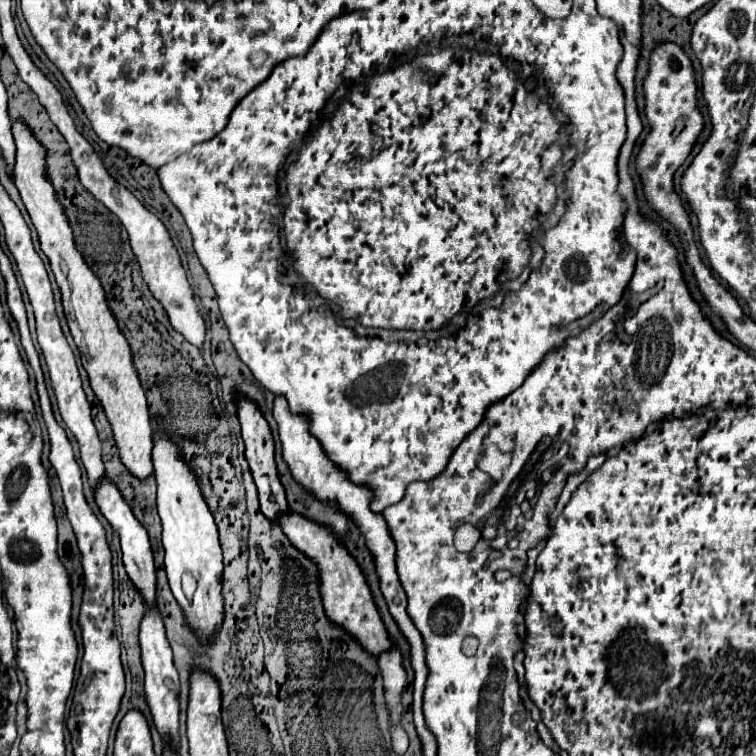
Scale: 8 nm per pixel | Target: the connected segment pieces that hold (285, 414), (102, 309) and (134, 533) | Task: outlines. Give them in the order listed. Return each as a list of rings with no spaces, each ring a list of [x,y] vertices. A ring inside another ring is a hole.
[[[283,396],[275,398],[273,416],[279,424],[279,438],[281,438],[281,446],[283,446],[283,458],[289,464],[289,470],[295,476],[295,480],[301,482],[307,488],[307,492],[311,492],[319,500],[337,502],[353,518],[353,522],[361,528],[361,532],[365,534],[365,542],[367,542],[371,554],[375,556],[377,574],[379,574],[379,582],[381,582],[381,592],[387,600],[389,612],[393,614],[395,622],[399,624],[401,632],[405,634],[405,638],[411,644],[411,664],[413,664],[413,670],[415,670],[413,720],[415,720],[419,736],[423,736],[423,734],[427,734],[427,724],[425,724],[425,716],[423,716],[423,690],[425,690],[425,682],[427,682],[427,676],[429,676],[429,668],[427,668],[427,662],[425,662],[425,642],[423,642],[421,632],[415,628],[413,620],[407,614],[407,594],[405,594],[405,590],[399,582],[399,576],[397,576],[397,568],[395,568],[395,552],[397,550],[395,550],[395,540],[391,536],[391,530],[387,528],[387,520],[383,518],[383,514],[371,510],[373,490],[371,488],[353,488],[355,484],[351,484],[347,472],[343,468],[337,468],[337,464],[333,464],[333,460],[323,450],[321,442],[309,432],[311,420],[305,414],[293,414]]]
[[[23,118],[13,120],[13,138],[17,146],[15,166],[13,166],[15,186],[33,220],[33,226],[37,228],[41,250],[49,258],[51,270],[61,288],[63,310],[69,320],[69,330],[81,352],[81,360],[89,374],[91,388],[101,400],[107,418],[111,420],[115,442],[119,446],[119,454],[125,468],[133,476],[147,478],[149,474],[153,474],[151,422],[149,422],[147,396],[141,388],[141,380],[133,364],[131,346],[127,344],[127,338],[123,336],[117,324],[117,318],[113,316],[107,304],[105,290],[101,286],[99,276],[89,268],[87,262],[81,262],[81,252],[77,250],[73,228],[47,174],[47,148],[33,136],[31,128],[23,124]]]
[[[103,476],[103,478],[99,478],[97,484],[99,486],[95,488],[95,502],[97,502],[99,510],[103,512],[103,516],[109,520],[109,524],[113,526],[113,530],[121,536],[121,552],[123,552],[123,564],[125,564],[127,576],[133,580],[137,590],[143,594],[145,604],[151,606],[155,602],[155,566],[153,566],[153,554],[151,554],[147,530],[139,524],[131,506],[123,500],[123,494],[119,492],[119,488],[115,486],[113,480]]]

